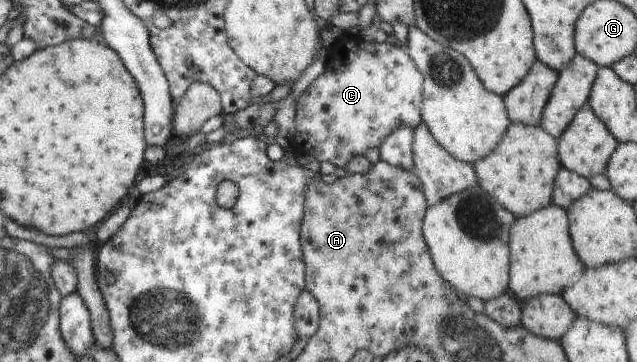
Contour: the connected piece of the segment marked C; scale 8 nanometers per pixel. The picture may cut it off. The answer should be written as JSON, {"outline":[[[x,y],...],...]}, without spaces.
{"outline":[[[343,33],[341,38],[331,46],[329,53],[325,72],[315,78],[298,98],[294,119],[296,130],[291,146],[297,155],[310,154],[320,162],[327,161],[335,167],[345,168],[345,164],[353,156],[364,156],[368,148],[378,148],[385,138],[401,125],[415,128],[422,122],[421,108],[425,78],[417,70],[405,48],[393,40],[378,44]]]}

